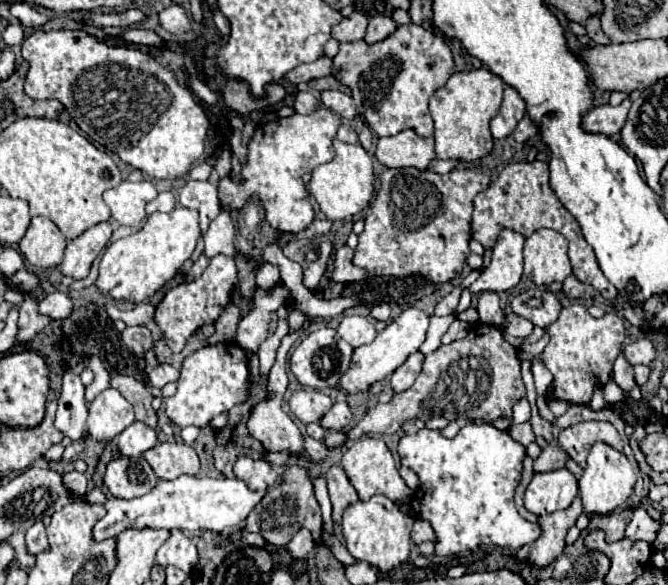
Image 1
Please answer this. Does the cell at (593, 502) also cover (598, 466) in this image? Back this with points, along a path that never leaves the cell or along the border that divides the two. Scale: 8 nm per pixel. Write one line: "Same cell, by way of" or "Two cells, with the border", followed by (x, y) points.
Same cell, by way of (596, 483)

